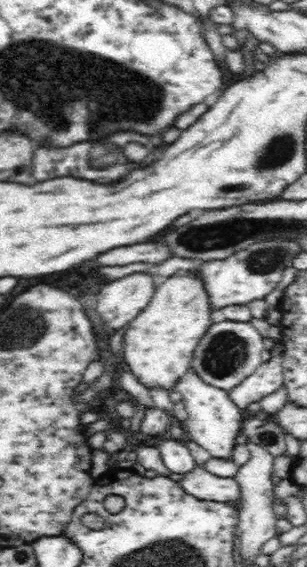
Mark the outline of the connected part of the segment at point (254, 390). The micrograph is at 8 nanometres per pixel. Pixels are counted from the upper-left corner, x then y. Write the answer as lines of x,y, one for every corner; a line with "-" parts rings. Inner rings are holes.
275,342
271,348
271,358
262,362
260,368
256,368
254,374
250,374
246,380
227,392
228,398
236,404
242,412
250,404
258,404
264,400
268,394
276,392
283,385
283,361
284,346
282,342

